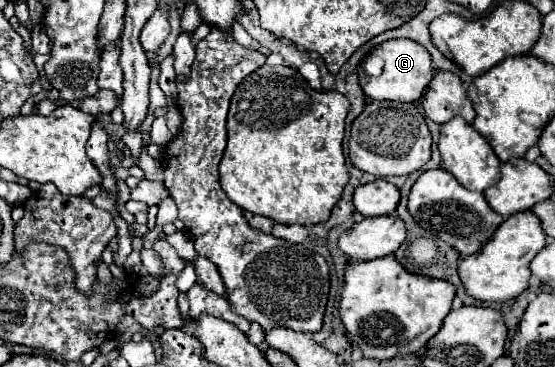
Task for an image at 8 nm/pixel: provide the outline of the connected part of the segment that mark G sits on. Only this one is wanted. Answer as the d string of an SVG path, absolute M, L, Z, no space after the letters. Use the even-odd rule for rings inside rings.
M388 40L382 42L378 48L374 48L372 60L380 62L378 74L364 74L360 76L360 86L364 94L372 100L398 100L398 102L416 102L426 92L432 76L434 66L430 60L430 54L424 46L420 46L414 40Z

